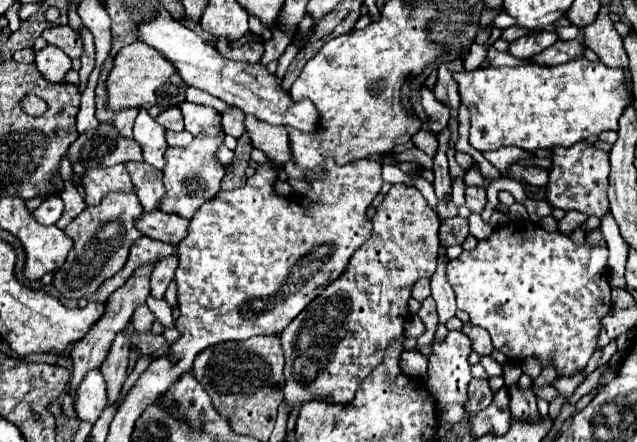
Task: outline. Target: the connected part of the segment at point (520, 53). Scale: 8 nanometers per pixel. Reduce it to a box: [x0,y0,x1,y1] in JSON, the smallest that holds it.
[509,31,559,59]

